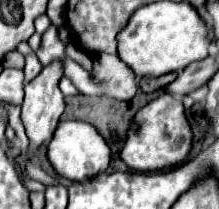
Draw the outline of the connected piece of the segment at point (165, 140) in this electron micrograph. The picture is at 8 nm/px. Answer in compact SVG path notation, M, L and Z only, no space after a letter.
M160 94L140 108L134 116L134 126L128 130L120 150L122 162L136 172L158 172L182 164L192 148L192 130L184 116L182 100L170 94Z

